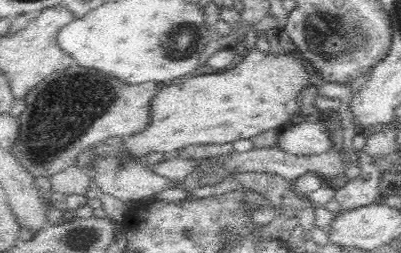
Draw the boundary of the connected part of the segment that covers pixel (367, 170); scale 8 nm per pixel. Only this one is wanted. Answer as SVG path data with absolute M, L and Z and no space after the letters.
M360 153L360 174L334 191L333 199L341 210L364 207L380 200L378 185L384 172L371 160L369 155Z

